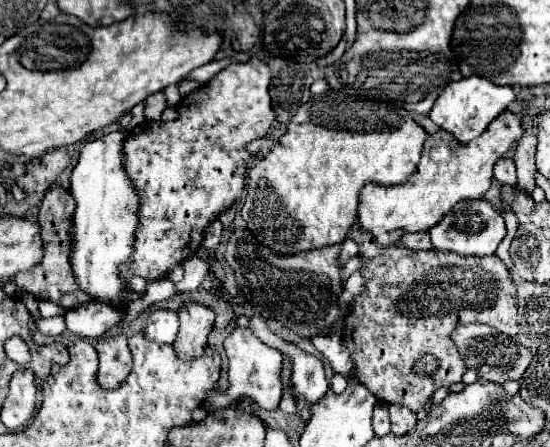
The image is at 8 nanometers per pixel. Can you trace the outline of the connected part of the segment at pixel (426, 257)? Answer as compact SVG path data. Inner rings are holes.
M357 223L351 227L349 237L351 237L351 239L355 239L355 241L359 243L359 255L363 255L363 259L365 259L365 265L363 265L361 273L363 273L363 277L365 277L365 283L367 283L365 287L367 287L367 289L365 289L365 293L363 293L363 295L359 295L359 297L357 297L357 301L355 301L355 305L353 305L351 315L346 316L345 318L343 340L345 340L346 346L349 351L351 351L351 359L353 359L353 363L355 363L355 369L353 369L353 379L355 379L357 383L365 385L365 387L367 387L367 389L369 389L369 391L371 391L371 393L379 399L379 401L383 401L383 403L399 403L399 405L409 407L413 413L417 413L419 409L423 409L423 407L427 405L427 401L431 399L431 395L433 395L439 387L449 389L453 383L459 383L459 381L461 381L461 377L463 377L463 375L465 375L465 371L467 371L467 365L465 365L463 357L459 355L459 351L457 351L455 343L451 341L451 333L453 333L455 323L459 323L459 321L461 321L461 323L487 321L487 325L489 325L489 327L495 327L495 319L502 319L499 329L495 330L509 337L514 336L517 329L519 329L516 317L518 308L515 302L515 285L513 285L513 281L511 281L511 275L509 275L507 267L503 265L503 261L501 261L497 255L491 255L491 257L459 257L457 253L445 253L445 251L435 251L435 249L429 249L429 251L415 251L415 249L413 249L413 251L411 251L411 249L399 247L399 245L383 247L383 245L379 245L379 243L375 241L375 237L373 237L371 233L365 233L365 231L363 231ZM419 353L431 353L431 355L435 355L435 357L441 361L439 373L435 373L435 377L423 379L421 375L413 373L413 363L415 363L415 359L419 357Z

